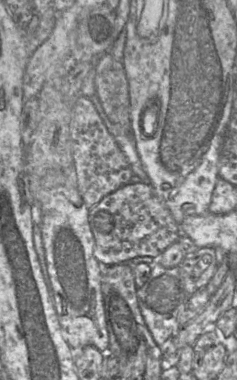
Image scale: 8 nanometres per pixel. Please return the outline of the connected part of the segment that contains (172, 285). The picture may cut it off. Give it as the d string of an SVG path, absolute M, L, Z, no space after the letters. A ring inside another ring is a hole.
M151 264L151 272L145 284L137 288L137 300L144 318L145 324L150 331L155 343L162 350L168 341L179 331L178 315L182 310L189 295L185 291L180 274L179 267L165 268L161 264Z

